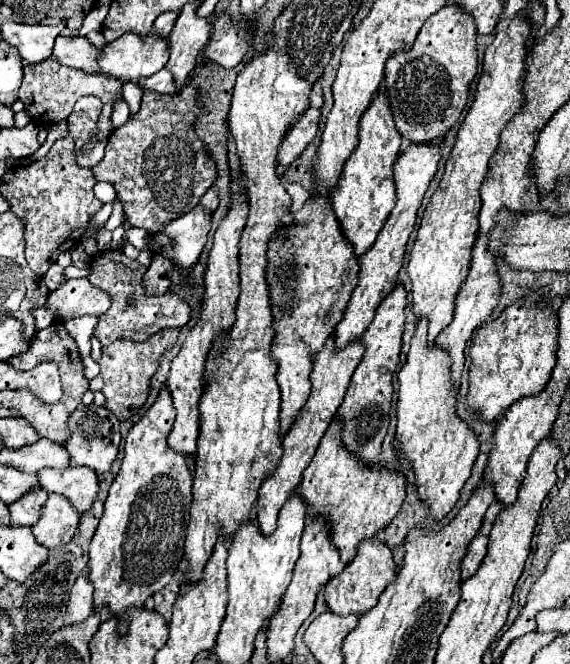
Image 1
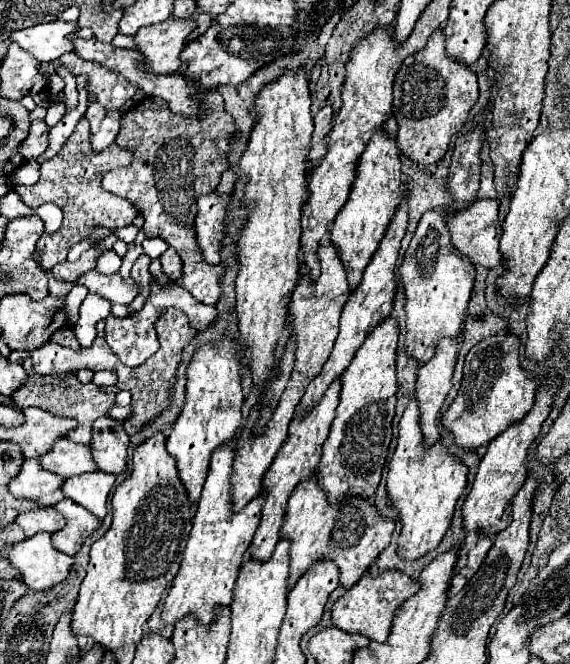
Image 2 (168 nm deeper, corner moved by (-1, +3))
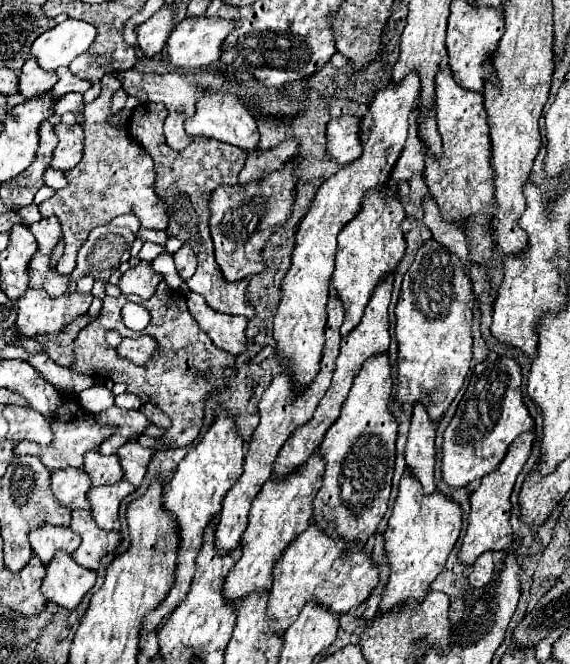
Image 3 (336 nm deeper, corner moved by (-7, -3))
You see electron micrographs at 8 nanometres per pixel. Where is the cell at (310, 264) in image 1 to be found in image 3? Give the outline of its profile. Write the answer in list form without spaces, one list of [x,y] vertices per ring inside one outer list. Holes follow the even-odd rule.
[[[329,296],[327,312],[329,312],[327,330],[325,330],[327,342],[325,342],[325,350],[323,350],[323,358],[321,358],[321,372],[317,374],[315,382],[303,392],[303,396],[295,396],[293,392],[289,392],[289,390],[293,390],[289,374],[279,372],[273,378],[271,386],[265,390],[265,394],[263,394],[263,398],[259,402],[261,422],[255,428],[253,438],[249,442],[249,450],[245,454],[245,464],[243,464],[243,474],[241,474],[241,478],[235,482],[235,486],[223,498],[223,520],[219,516],[219,522],[217,522],[217,528],[215,528],[215,542],[217,542],[215,546],[219,548],[219,552],[233,552],[239,546],[241,534],[247,528],[247,514],[249,514],[251,502],[259,494],[261,486],[269,480],[269,476],[273,472],[275,456],[279,454],[279,448],[285,444],[287,436],[291,436],[291,432],[295,432],[295,428],[299,428],[299,426],[307,424],[307,420],[311,420],[311,416],[313,416],[319,400],[325,396],[325,392],[327,392],[327,388],[331,384],[331,376],[333,376],[333,368],[335,368],[335,358],[339,356],[339,344],[341,344],[339,328],[341,328],[341,322],[343,322],[343,306],[341,306],[341,302],[335,296]]]

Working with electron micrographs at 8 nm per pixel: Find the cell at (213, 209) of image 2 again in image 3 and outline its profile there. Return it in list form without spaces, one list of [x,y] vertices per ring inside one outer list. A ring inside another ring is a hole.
[[[289,160],[283,168],[267,174],[267,178],[239,186],[219,186],[215,190],[209,202],[211,238],[215,242],[215,260],[229,282],[263,272],[265,260],[261,258],[261,252],[269,236],[289,220],[295,200],[295,186],[295,162]]]

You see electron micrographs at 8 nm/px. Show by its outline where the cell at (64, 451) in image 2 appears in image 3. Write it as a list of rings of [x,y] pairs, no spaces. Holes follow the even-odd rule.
[[[87,452],[83,470],[89,474],[93,486],[117,484],[123,480],[123,470],[117,456],[105,456],[101,452]]]

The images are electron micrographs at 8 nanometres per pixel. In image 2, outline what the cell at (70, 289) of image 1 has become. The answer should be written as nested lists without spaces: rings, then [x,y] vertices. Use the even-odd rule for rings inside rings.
[[[95,270],[83,274],[81,278],[75,280],[77,284],[83,284],[89,292],[105,296],[111,300],[111,304],[129,304],[137,296],[137,286],[131,278],[123,280],[119,274],[113,276],[103,276]]]

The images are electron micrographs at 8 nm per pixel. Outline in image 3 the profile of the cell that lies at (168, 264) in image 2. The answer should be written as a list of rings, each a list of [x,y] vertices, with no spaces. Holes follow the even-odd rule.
[[[185,244],[183,248],[179,248],[179,250],[173,254],[173,258],[175,258],[177,272],[179,272],[179,276],[181,276],[183,280],[187,280],[191,274],[195,274],[197,256],[195,256],[195,252],[191,250],[191,246]]]

